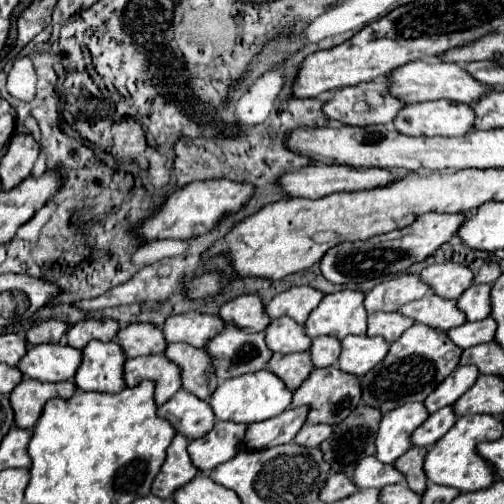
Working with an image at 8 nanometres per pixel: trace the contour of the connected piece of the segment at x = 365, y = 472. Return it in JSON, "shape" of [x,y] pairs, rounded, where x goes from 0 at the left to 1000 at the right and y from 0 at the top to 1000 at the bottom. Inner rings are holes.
{"shape":[[[728,905],[724,913],[712,917],[712,929],[704,929],[700,940],[700,960],[720,972],[720,968],[748,968],[756,972],[768,960],[792,960],[800,956],[800,944],[784,937],[780,921],[752,921],[752,913],[740,913],[740,905]]]}

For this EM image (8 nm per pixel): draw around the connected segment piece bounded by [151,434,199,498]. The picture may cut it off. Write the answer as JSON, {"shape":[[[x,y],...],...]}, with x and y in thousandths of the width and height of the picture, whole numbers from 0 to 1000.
{"shape":[[[347,865],[343,877],[331,889],[331,909],[315,933],[315,940],[304,952],[300,980],[315,988],[339,988],[351,968],[383,952],[395,937],[387,937],[387,925],[379,921],[379,909],[371,905],[371,869]]]}

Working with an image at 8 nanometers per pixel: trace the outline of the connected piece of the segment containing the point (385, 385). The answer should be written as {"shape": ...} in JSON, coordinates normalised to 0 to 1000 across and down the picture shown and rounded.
{"shape":[[[819,643],[792,675],[776,683],[760,718],[712,750],[716,798],[756,813],[760,821],[812,798],[839,798],[907,730],[915,698],[919,694],[887,675],[887,663],[863,659],[859,651],[839,651],[839,643]]]}

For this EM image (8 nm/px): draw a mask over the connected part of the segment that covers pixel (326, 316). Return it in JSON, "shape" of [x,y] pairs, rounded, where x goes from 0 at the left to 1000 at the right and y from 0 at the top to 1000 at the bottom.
{"shape":[[[677,575],[645,583],[633,607],[613,623],[605,659],[613,671],[661,667],[685,671],[692,663],[637,663],[637,659],[712,659],[728,655],[728,619],[720,611],[720,583],[708,575]]]}

